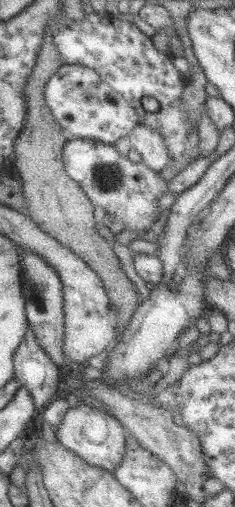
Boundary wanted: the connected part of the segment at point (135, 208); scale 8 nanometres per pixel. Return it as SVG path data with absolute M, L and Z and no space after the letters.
M73 138L65 145L65 167L68 174L91 197L94 206L102 207L108 214L114 214L114 221L124 222L123 230L139 233L150 229L157 221L158 200L169 192L169 183L158 171L122 157L118 149L108 142L96 139Z

